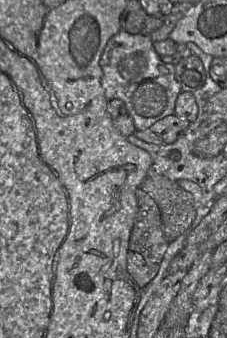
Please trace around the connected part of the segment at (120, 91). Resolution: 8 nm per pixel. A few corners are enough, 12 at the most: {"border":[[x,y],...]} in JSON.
{"border":[[121,29],[100,65],[136,130],[175,114],[176,67]]}

